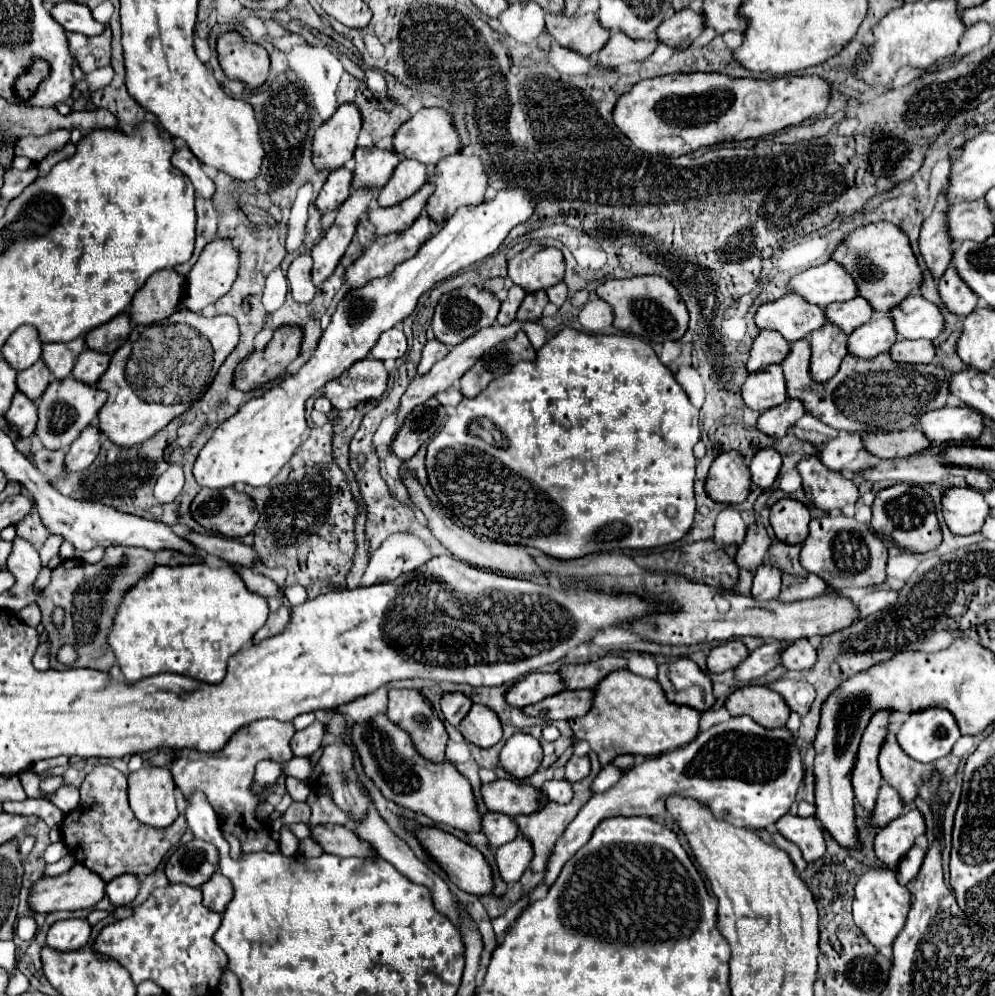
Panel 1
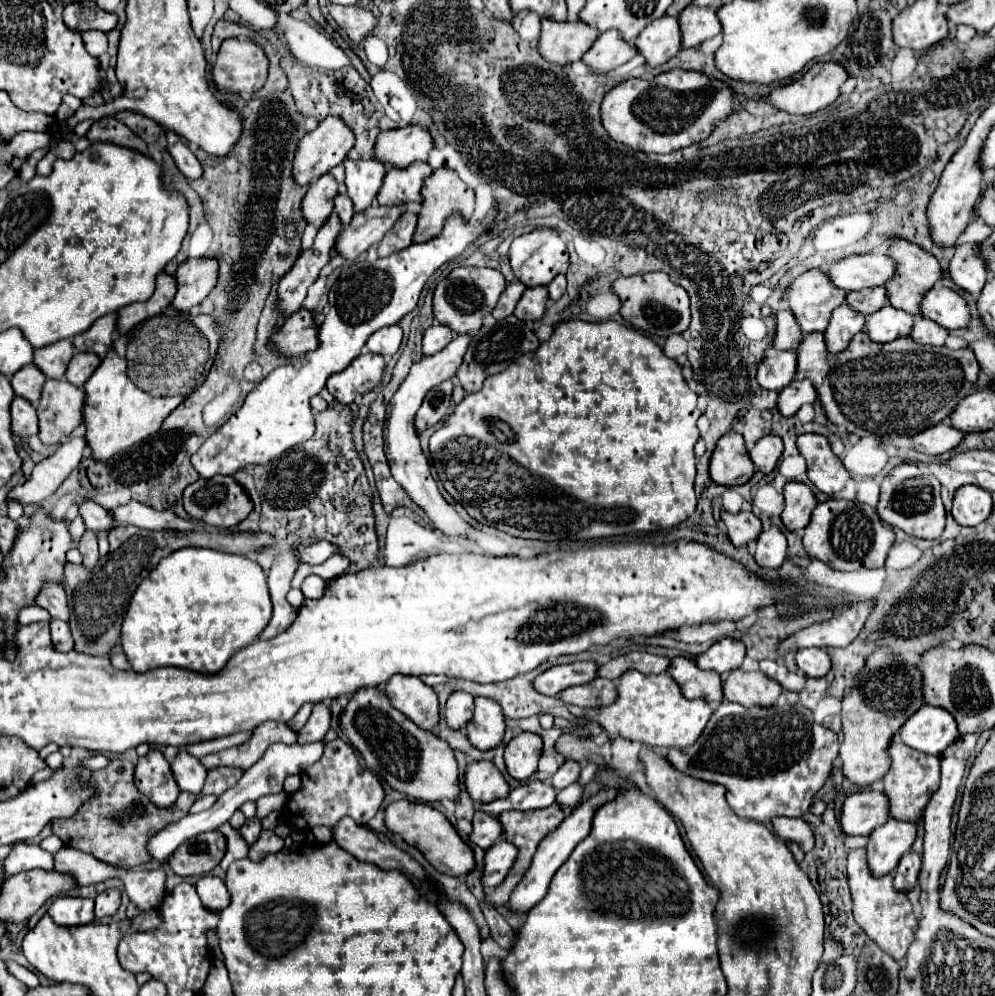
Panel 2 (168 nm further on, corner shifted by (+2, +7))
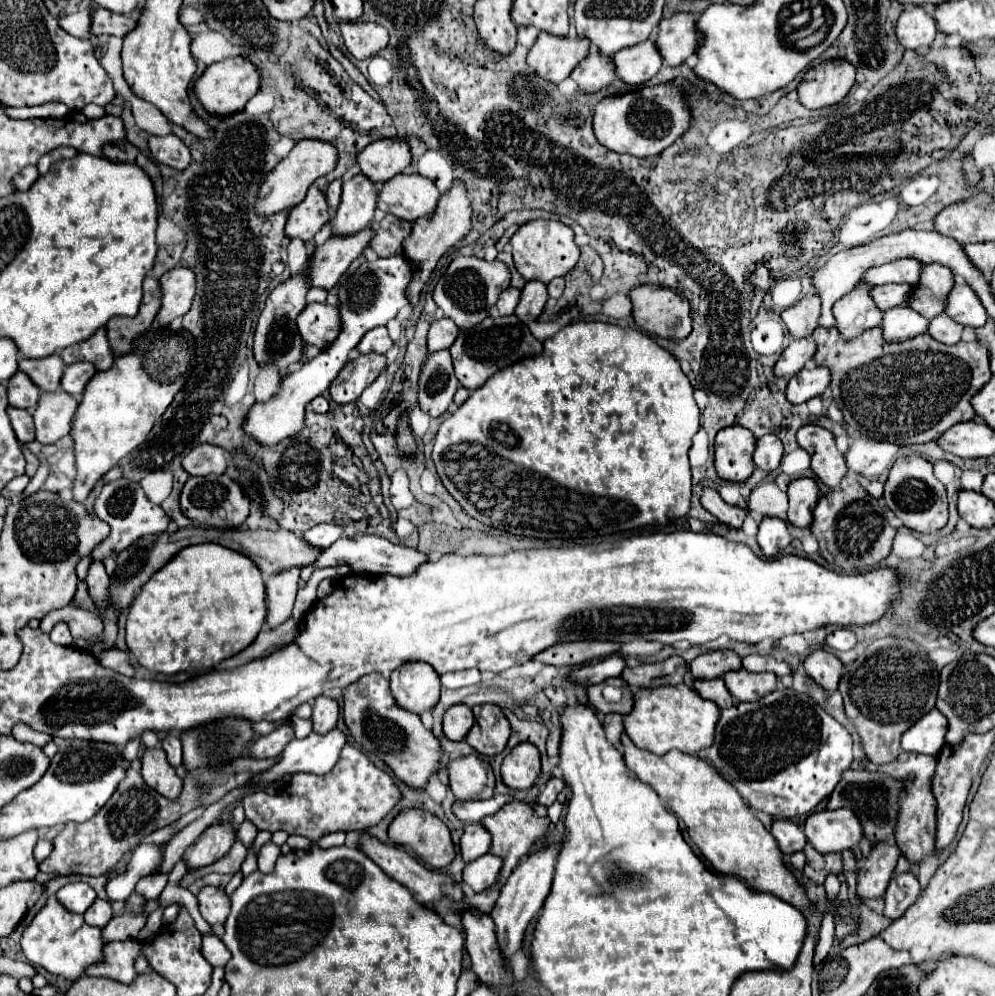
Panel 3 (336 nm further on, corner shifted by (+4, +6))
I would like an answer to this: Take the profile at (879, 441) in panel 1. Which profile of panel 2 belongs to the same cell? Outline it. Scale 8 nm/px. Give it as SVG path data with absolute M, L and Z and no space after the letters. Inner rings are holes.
M940 422L940 424L936 424L936 426L932 426L932 428L924 430L924 432L920 432L916 436L914 448L918 452L938 456L938 454L944 454L944 452L954 450L962 442L964 436L966 434L964 432L958 432L958 428Z

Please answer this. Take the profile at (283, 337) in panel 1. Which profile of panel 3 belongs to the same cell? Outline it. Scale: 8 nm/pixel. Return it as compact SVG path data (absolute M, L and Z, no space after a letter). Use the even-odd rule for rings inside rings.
M326 303L306 305L296 323L302 339L318 349L328 347L328 343L332 343L332 339L340 333L340 317L336 315L336 307Z

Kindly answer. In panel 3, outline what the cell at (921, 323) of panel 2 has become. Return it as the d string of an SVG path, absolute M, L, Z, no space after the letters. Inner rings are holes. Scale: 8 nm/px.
M942 313L942 315L936 315L936 317L930 321L926 333L928 333L932 339L944 343L944 345L954 345L954 343L960 341L962 329L964 329L964 327L956 325L954 319L950 319L948 315Z

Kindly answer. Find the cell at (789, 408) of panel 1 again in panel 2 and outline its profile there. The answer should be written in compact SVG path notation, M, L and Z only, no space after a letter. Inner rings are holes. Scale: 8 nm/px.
M794 380L790 382L778 398L778 410L782 416L794 416L802 404L814 404L818 392L814 390L810 380Z

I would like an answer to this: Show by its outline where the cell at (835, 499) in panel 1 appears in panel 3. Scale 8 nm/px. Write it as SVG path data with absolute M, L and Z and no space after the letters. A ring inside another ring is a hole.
M810 423L804 425L796 437L798 437L798 445L804 451L808 451L812 459L810 467L816 473L816 477L830 489L838 489L848 469L844 463L844 455L836 449L834 435L828 429Z

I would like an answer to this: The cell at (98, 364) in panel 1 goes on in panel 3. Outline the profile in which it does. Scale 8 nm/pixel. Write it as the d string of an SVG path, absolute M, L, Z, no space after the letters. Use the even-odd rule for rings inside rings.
M72 363L66 367L62 377L62 389L70 395L80 395L86 387L86 383L96 373L96 367L92 363Z

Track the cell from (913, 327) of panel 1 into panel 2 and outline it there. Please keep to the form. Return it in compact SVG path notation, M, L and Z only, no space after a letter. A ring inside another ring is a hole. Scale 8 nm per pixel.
M934 286L922 300L922 314L948 330L966 328L972 320L968 302L952 288Z

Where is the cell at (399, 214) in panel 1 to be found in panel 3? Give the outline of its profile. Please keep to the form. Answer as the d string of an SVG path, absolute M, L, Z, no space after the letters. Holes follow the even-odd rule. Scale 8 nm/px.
M368 227L362 229L360 233L346 235L346 237L332 235L324 245L316 247L308 273L312 287L332 289L340 281L348 265L362 255L362 251L368 247L372 237L374 231Z

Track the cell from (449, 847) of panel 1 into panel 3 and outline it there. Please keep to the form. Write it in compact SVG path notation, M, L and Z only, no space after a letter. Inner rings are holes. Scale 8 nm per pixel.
M404 809L404 811L400 811L388 827L388 837L396 845L410 847L426 865L430 865L434 869L448 867L456 855L448 827L442 823L440 817L436 817L434 813L430 813L426 809Z

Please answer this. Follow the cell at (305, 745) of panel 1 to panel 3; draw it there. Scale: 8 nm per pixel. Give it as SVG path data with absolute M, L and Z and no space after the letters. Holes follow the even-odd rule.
M316 697L312 705L312 731L314 733L328 733L336 727L338 721L338 703L330 697Z

